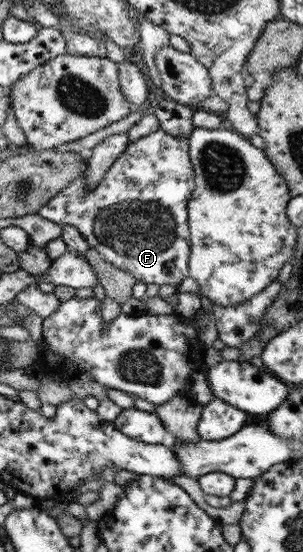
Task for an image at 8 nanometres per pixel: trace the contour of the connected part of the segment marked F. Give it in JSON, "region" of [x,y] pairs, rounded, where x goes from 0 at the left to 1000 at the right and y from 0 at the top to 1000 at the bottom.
{"region":[[[528,230],[528,234],[521,234],[521,236],[518,236],[518,237],[512,237],[512,239],[505,239],[505,241],[495,241],[495,243],[488,243],[488,245],[485,245],[485,246],[475,246],[475,248],[465,248],[465,250],[459,250],[459,252],[455,252],[455,254],[449,254],[449,255],[442,255],[442,257],[432,257],[432,259],[429,259],[429,261],[426,261],[426,263],[422,263],[422,264],[419,264],[419,266],[416,266],[416,272],[413,272],[413,274],[409,274],[409,275],[406,275],[406,277],[403,277],[403,279],[399,279],[399,281],[396,281],[396,283],[393,283],[393,284],[389,284],[389,286],[386,286],[386,288],[380,288],[380,293],[376,293],[376,295],[370,295],[370,301],[366,301],[366,303],[363,303],[363,304],[360,304],[360,306],[356,306],[356,308],[353,308],[353,310],[350,310],[350,312],[347,312],[347,313],[343,313],[343,319],[340,319],[340,324],[337,324],[337,326],[333,326],[333,328],[330,328],[330,330],[327,330],[327,332],[323,332],[323,333],[320,333],[320,335],[317,335],[317,337],[314,337],[314,339],[304,339],[304,341],[300,341],[300,342],[287,342],[287,319],[284,319],[284,313],[287,313],[287,310],[290,310],[290,303],[294,303],[294,288],[297,288],[297,283],[294,283],[294,284],[290,284],[290,286],[287,286],[287,288],[284,288],[284,292],[290,292],[290,301],[284,301],[284,312],[277,312],[277,313],[271,313],[271,315],[267,315],[267,317],[264,317],[264,319],[261,319],[261,321],[257,321],[257,322],[254,322],[254,324],[244,324],[244,326],[241,326],[241,328],[238,328],[238,330],[234,330],[234,332],[231,332],[231,333],[221,333],[221,335],[218,335],[218,337],[215,337],[215,339],[211,339],[211,341],[208,341],[208,342],[205,342],[205,344],[201,344],[201,346],[198,346],[198,348],[191,348],[191,351],[185,351],[185,355],[182,355],[182,357],[172,357],[172,359],[168,359],[168,361],[165,361],[165,362],[162,362],[162,366],[158,366],[158,368],[152,368],[152,370],[145,370],[145,373],[142,373],[142,375],[132,375],[132,377],[129,377],[129,379],[125,379],[125,380],[122,380],[122,386],[125,386],[125,388],[132,388],[132,391],[139,391],[139,395],[155,395],[155,397],[158,397],[158,399],[172,399],[172,402],[185,402],[185,406],[195,406],[195,408],[198,408],[198,409],[205,409],[205,411],[211,411],[211,409],[218,409],[218,406],[231,406],[231,409],[244,409],[244,413],[251,413],[251,417],[257,417],[257,420],[264,420],[264,424],[267,424],[267,426],[271,426],[271,428],[274,428],[274,433],[277,433],[277,435],[284,435],[284,438],[290,438],[290,446],[294,446],[294,449],[307,449],[307,451],[310,451],[310,453],[317,453],[317,457],[323,457],[323,460],[333,460],[333,462],[337,462],[337,467],[343,467],[343,471],[350,471],[350,475],[366,475],[366,476],[370,476],[370,478],[376,478],[376,480],[383,480],[383,482],[386,482],[386,484],[389,484],[389,486],[399,486],[399,487],[403,487],[403,489],[413,489],[413,491],[416,491],[416,493],[426,493],[426,495],[429,495],[429,496],[436,496],[436,500],[439,500],[439,502],[442,502],[442,504],[446,504],[446,505],[449,505],[449,511],[475,511],[475,514],[482,514],[482,516],[485,516],[485,514],[525,514],[525,516],[528,516],[528,518],[541,518],[541,514],[564,514],[564,516],[568,516],[568,518],[581,518],[581,520],[587,520],[587,518],[591,518],[591,516],[594,516],[594,513],[597,513],[597,511],[601,511],[601,509],[604,509],[604,507],[607,507],[607,504],[614,504],[614,502],[617,502],[617,500],[624,500],[624,489],[620,489],[620,484],[617,484],[617,478],[620,478],[620,473],[624,473],[624,460],[627,460],[627,455],[630,455],[630,446],[627,446],[627,437],[630,437],[630,428],[627,428],[627,415],[624,415],[624,406],[620,406],[620,397],[617,397],[617,395],[620,395],[620,386],[617,386],[617,366],[620,366],[620,364],[624,364],[624,362],[627,362],[627,357],[630,357],[630,351],[634,351],[634,350],[637,350],[637,344],[640,344],[640,342],[644,342],[644,315],[640,315],[640,303],[637,303],[637,297],[634,297],[634,295],[630,295],[630,286],[627,286],[627,281],[624,281],[624,264],[620,264],[620,255],[617,255],[617,250],[604,250],[604,246],[561,246],[561,245],[558,245],[558,243],[554,243],[554,241],[551,241],[551,239],[541,239],[541,237],[538,237],[538,234],[535,234],[535,232],[531,232],[531,230]]]}

